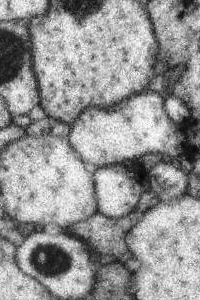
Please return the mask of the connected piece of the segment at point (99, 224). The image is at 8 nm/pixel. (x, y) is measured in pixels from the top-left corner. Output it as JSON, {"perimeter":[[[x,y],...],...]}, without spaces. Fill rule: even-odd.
{"perimeter":[[[156,188],[146,189],[138,199],[137,205],[123,217],[107,217],[98,212],[86,220],[75,222],[66,228],[67,232],[78,237],[95,257],[110,255],[116,261],[124,263],[133,258],[124,242],[124,235],[142,216],[142,213],[160,200],[156,195]]]}

